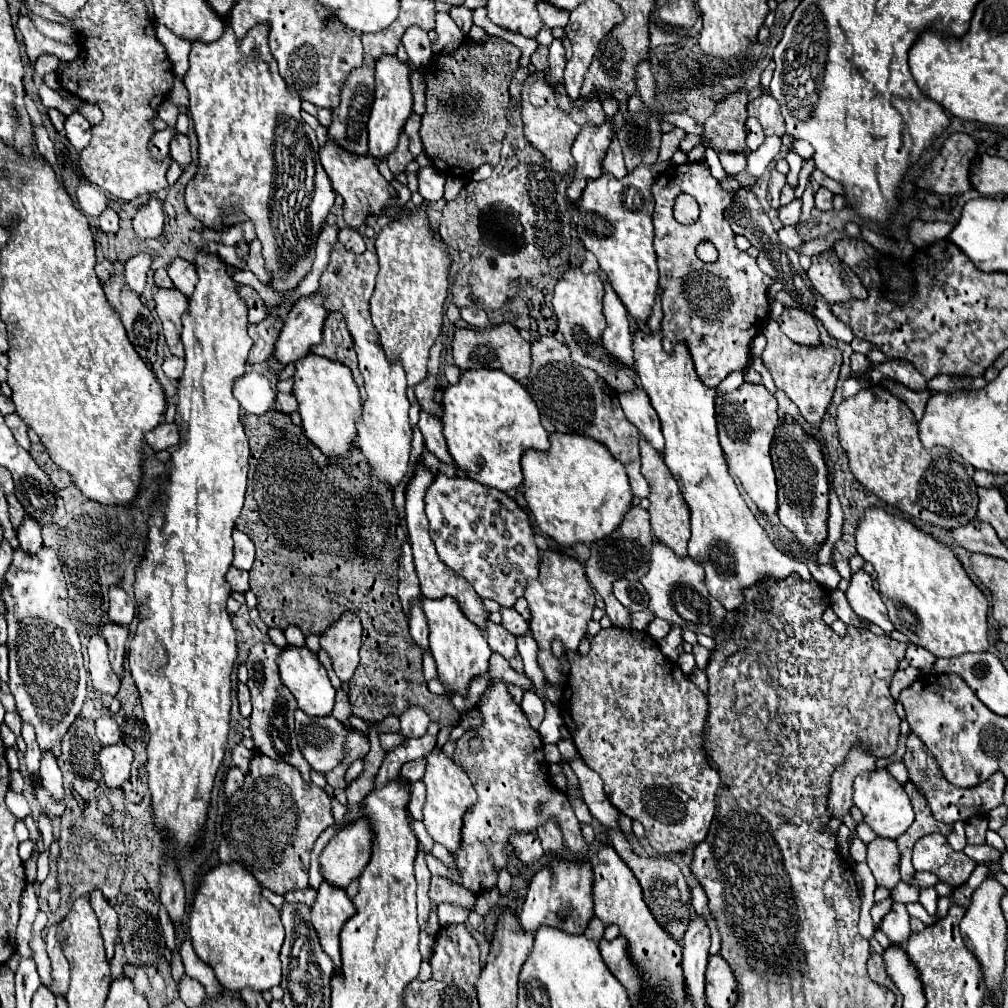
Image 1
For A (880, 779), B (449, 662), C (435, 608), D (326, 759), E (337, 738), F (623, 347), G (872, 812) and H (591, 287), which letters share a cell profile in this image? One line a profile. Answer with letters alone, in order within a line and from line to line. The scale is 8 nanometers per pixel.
A G
B C
D E
F
H

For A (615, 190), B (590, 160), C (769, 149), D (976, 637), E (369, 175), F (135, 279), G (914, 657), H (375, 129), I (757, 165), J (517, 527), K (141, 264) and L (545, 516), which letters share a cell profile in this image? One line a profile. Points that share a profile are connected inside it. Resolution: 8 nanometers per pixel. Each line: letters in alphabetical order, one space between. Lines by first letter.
A
B
C I
D
E
F K
G
H
J
L

